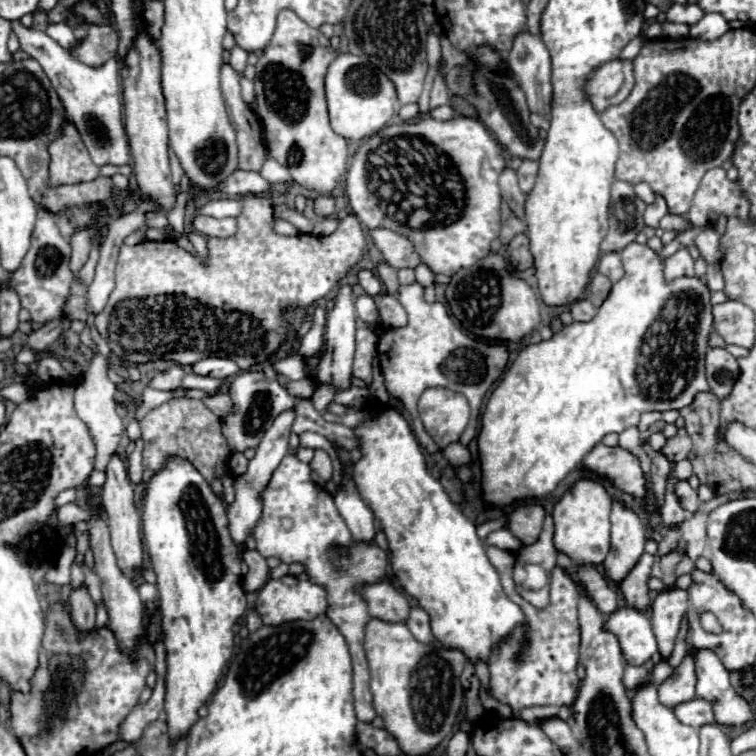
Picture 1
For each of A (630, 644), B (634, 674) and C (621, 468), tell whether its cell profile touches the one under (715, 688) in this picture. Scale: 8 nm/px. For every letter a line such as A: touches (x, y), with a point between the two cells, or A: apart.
A: apart
B: apart
C: apart

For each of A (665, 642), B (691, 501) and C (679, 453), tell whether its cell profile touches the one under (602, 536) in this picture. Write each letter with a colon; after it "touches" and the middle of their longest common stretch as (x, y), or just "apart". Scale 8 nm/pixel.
A: apart
B: apart
C: apart

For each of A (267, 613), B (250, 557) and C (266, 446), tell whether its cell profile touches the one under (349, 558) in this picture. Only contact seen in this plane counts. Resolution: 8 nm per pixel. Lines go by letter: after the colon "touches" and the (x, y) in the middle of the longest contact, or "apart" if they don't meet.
A: touches (325, 590)
B: touches (261, 553)
C: touches (263, 490)

